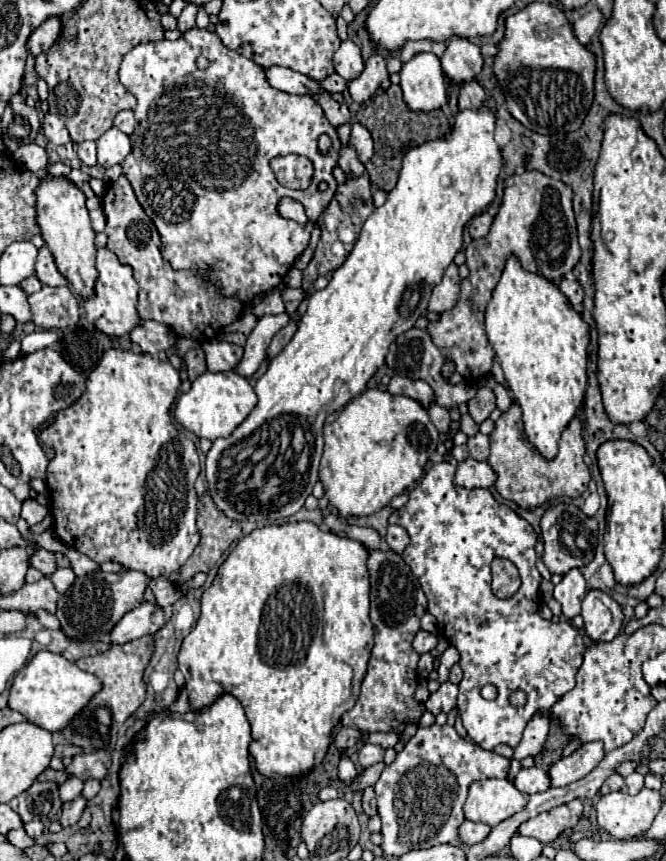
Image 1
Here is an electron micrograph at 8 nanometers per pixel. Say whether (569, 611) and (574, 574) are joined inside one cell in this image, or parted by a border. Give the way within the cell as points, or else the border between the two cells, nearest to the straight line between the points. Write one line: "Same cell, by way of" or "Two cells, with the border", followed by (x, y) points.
Same cell, by way of (570, 610), (573, 597), (578, 588)

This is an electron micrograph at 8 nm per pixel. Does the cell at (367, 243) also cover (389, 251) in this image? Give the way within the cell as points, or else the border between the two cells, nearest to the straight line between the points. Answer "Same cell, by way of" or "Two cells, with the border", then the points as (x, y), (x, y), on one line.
Same cell, by way of (373, 248)

